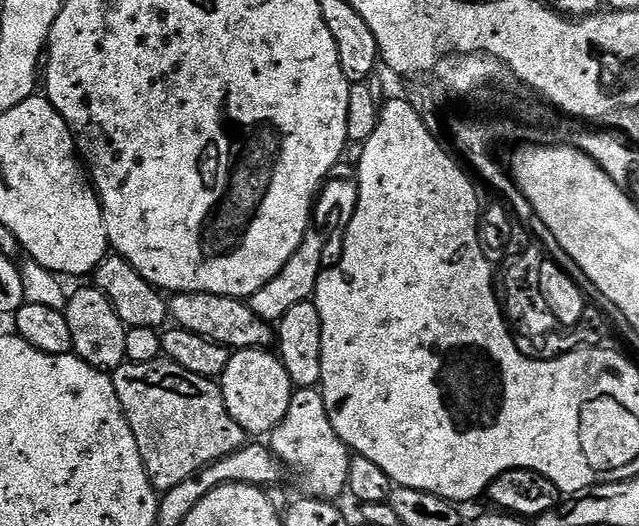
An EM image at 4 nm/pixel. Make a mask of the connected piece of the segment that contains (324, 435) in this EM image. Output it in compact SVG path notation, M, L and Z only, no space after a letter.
M319 387L296 388L293 391L286 418L282 418L282 422L270 433L270 447L287 471L289 468L296 472L309 497L332 502L337 499L335 496L345 495L352 456L342 438L334 434L334 426L330 426L330 414Z

